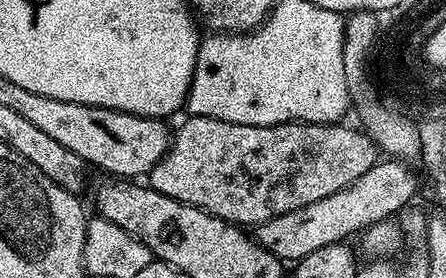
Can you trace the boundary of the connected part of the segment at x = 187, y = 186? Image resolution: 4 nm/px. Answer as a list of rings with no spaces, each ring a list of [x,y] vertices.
[[[195,116],[185,117],[181,124],[170,138],[168,151],[162,156],[158,164],[146,176],[147,185],[153,190],[162,192],[162,196],[170,196],[179,202],[190,204],[199,210],[205,210],[208,214],[218,216],[227,222],[235,222],[244,228],[255,228],[260,223],[270,220],[274,216],[282,216],[282,212],[294,212],[294,208],[306,208],[306,204],[314,204],[316,200],[322,200],[324,196],[330,196],[342,188],[346,188],[358,176],[366,173],[374,163],[378,161],[378,147],[363,129],[351,130],[345,124],[325,124],[322,122],[283,122],[277,126],[251,126],[250,124],[230,124],[213,118],[197,118]]]

